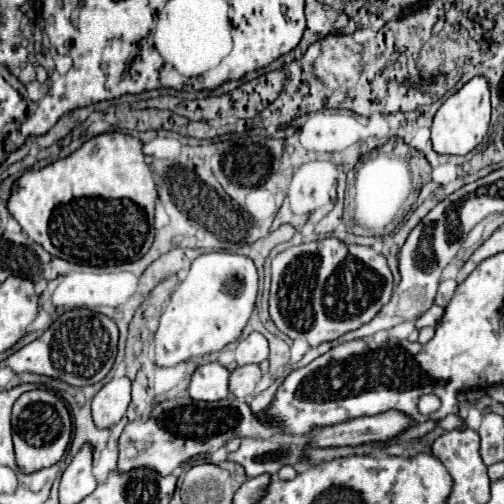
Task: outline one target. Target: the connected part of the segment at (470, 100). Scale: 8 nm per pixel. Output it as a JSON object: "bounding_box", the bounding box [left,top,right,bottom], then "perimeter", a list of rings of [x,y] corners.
{"bounding_box":[432,77,490,155],"perimeter":[[[484,77],[470,79],[458,93],[448,97],[432,123],[432,147],[440,155],[466,155],[482,143],[490,129],[490,91]]]}

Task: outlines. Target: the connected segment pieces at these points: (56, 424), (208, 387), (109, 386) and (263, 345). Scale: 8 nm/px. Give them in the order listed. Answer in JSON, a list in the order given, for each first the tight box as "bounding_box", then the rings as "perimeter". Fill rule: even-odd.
[{"bounding_box":[12,389,70,473],"perimeter":[[[32,389],[16,399],[12,409],[12,439],[16,451],[16,463],[24,473],[36,473],[38,469],[58,463],[70,443],[70,415],[58,395],[48,389]]]},{"bounding_box":[188,363,230,401],"perimeter":[[[206,363],[192,375],[188,393],[196,401],[220,401],[230,395],[228,391],[228,369],[220,363]]]},{"bounding_box":[92,377,130,429],"perimeter":[[[114,377],[92,399],[92,419],[98,429],[114,427],[130,405],[130,379]]]},{"bounding_box":[236,333,268,365],"perimeter":[[[250,333],[244,341],[236,347],[236,363],[238,365],[250,365],[250,363],[262,363],[268,359],[268,341],[260,333]]]}]

